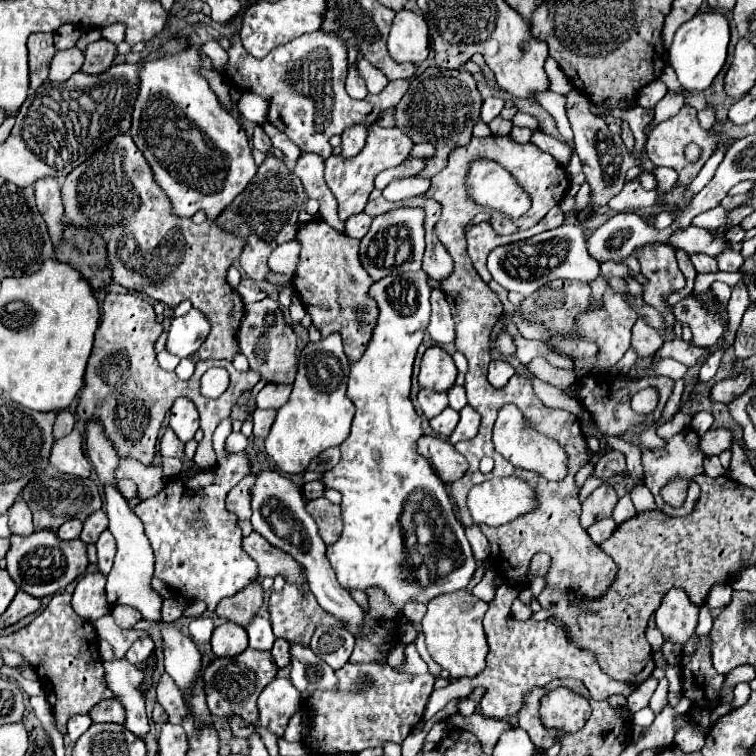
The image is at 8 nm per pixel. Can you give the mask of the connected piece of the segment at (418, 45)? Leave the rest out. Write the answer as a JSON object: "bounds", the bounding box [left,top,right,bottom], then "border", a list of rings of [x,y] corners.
{"bounds":[387,11,429,63],"border":[[[399,11],[393,19],[387,49],[397,63],[421,63],[429,55],[429,27],[413,11]]]}

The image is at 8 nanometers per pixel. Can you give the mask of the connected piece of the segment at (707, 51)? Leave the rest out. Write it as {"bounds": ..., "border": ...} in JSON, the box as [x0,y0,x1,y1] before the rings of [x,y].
{"bounds":[669,13,729,91],"border":[[[697,13],[693,19],[685,21],[677,29],[673,43],[669,47],[669,63],[675,69],[679,83],[689,91],[707,89],[727,59],[727,45],[729,45],[729,23],[725,15]]]}

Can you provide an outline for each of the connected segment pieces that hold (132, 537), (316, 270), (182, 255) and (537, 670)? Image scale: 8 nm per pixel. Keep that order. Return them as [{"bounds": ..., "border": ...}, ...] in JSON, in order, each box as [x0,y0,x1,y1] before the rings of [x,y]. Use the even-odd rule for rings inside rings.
[{"bounds":[103,485,161,621],"border":[[[103,485],[105,501],[107,501],[107,517],[109,517],[109,531],[117,539],[117,555],[113,569],[107,575],[107,599],[111,605],[123,603],[131,605],[141,611],[143,619],[161,621],[161,595],[151,589],[149,581],[153,577],[153,549],[145,535],[142,521],[129,508],[126,499],[119,493],[115,485]]]},{"bounds":[293,217,377,363],"border":[[[319,217],[305,223],[305,225],[301,225],[301,229],[297,231],[297,239],[301,241],[301,261],[299,261],[295,277],[293,277],[293,289],[299,293],[301,303],[307,307],[307,313],[311,315],[315,327],[321,333],[341,331],[345,353],[355,363],[355,361],[359,361],[363,357],[363,353],[367,349],[367,343],[371,339],[375,321],[377,321],[377,305],[373,303],[373,299],[367,297],[367,289],[371,287],[373,279],[365,273],[365,269],[359,263],[359,255],[357,255],[359,253],[359,241],[345,235],[345,233],[333,231]]]},{"bounds":[61,135,245,359],"border":[[[129,135],[113,137],[85,163],[75,167],[61,185],[61,199],[65,205],[65,219],[69,221],[69,225],[77,229],[95,231],[105,239],[111,283],[139,291],[155,301],[169,305],[171,309],[175,309],[175,305],[179,305],[183,299],[189,299],[195,309],[205,313],[205,317],[211,323],[211,333],[195,351],[195,359],[233,359],[239,353],[237,331],[245,315],[245,303],[241,301],[239,293],[229,287],[227,269],[237,261],[245,241],[219,229],[217,223],[211,219],[205,219],[205,223],[197,225],[193,223],[193,219],[181,219],[179,215],[175,215],[173,207],[169,205],[169,197],[165,195],[165,191],[161,191],[161,187],[157,187],[157,181],[153,179],[153,169],[149,167],[147,159],[141,155],[141,151]]]},{"bounds":[423,583,635,721],"border":[[[503,583],[497,589],[493,601],[489,603],[489,611],[485,613],[485,619],[483,619],[485,635],[489,637],[487,667],[481,671],[481,675],[473,677],[471,685],[459,685],[459,679],[457,679],[457,681],[451,681],[443,689],[435,689],[425,707],[425,715],[423,715],[425,721],[429,721],[437,711],[441,711],[451,699],[467,697],[475,687],[487,689],[485,697],[481,699],[481,711],[485,717],[495,717],[495,719],[505,719],[505,717],[517,715],[523,709],[523,699],[535,687],[545,687],[553,679],[571,677],[571,679],[583,681],[595,701],[603,701],[613,693],[627,697],[631,691],[635,691],[633,685],[619,683],[619,681],[611,679],[609,675],[605,675],[599,669],[597,659],[591,651],[581,651],[581,649],[573,647],[565,639],[565,631],[561,625],[551,623],[551,621],[535,621],[535,619],[517,621],[511,615],[511,603],[515,601],[515,597],[517,597],[517,591],[509,583]]]}]

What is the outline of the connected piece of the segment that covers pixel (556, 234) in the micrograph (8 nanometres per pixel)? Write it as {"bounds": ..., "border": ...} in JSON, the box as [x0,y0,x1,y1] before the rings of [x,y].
{"bounds":[487,223,599,297],"border":[[[563,223],[557,229],[533,235],[531,239],[521,243],[511,243],[493,249],[487,257],[487,269],[501,287],[505,287],[507,291],[517,291],[525,297],[553,279],[591,281],[599,275],[599,263],[587,253],[585,233],[571,223]]]}

